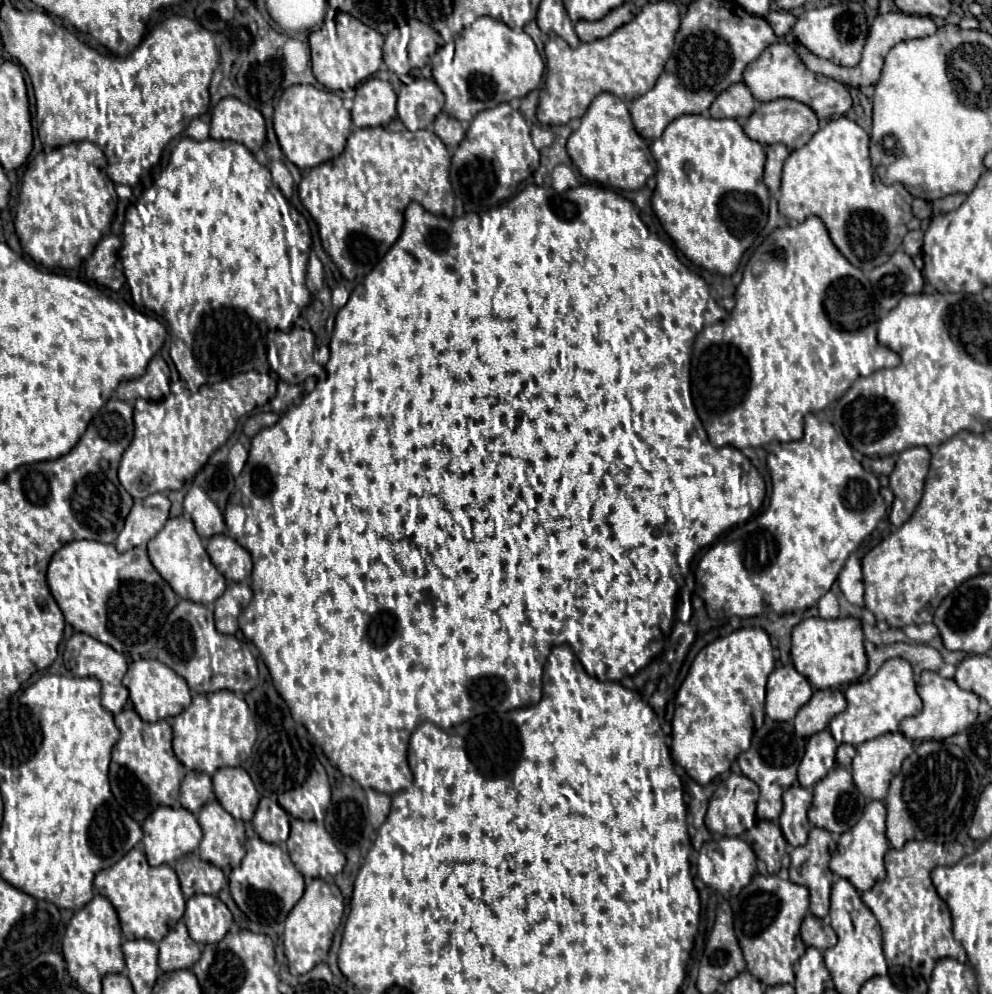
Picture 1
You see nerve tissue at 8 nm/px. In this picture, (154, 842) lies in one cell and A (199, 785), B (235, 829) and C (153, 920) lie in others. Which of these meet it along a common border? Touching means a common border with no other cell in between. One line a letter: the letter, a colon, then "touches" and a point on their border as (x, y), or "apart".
A: touches (188, 809)
B: touches (201, 831)
C: touches (149, 862)

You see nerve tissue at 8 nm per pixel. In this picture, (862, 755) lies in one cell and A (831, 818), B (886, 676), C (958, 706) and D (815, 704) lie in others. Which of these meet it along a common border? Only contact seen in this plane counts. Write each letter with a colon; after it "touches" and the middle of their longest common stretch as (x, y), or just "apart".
A: touches (856, 786)
B: touches (877, 736)
C: touches (907, 737)
D: apart

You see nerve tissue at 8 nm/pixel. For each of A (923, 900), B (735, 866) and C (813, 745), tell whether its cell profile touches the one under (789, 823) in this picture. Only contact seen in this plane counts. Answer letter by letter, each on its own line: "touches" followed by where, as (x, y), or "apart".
A: apart
B: apart
C: touches (803, 786)

